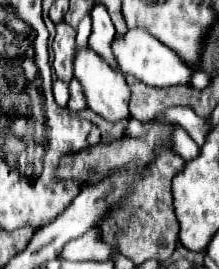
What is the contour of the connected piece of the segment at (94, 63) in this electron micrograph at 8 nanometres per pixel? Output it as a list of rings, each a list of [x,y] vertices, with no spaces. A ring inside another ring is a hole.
[[[85,48],[77,50],[75,60],[73,60],[73,66],[75,66],[75,78],[83,86],[83,92],[85,92],[85,98],[87,98],[87,106],[95,114],[103,116],[109,122],[119,122],[119,120],[129,118],[129,98],[131,98],[131,90],[129,90],[123,74],[111,70],[109,64],[99,54],[95,54],[93,50],[85,50]]]

